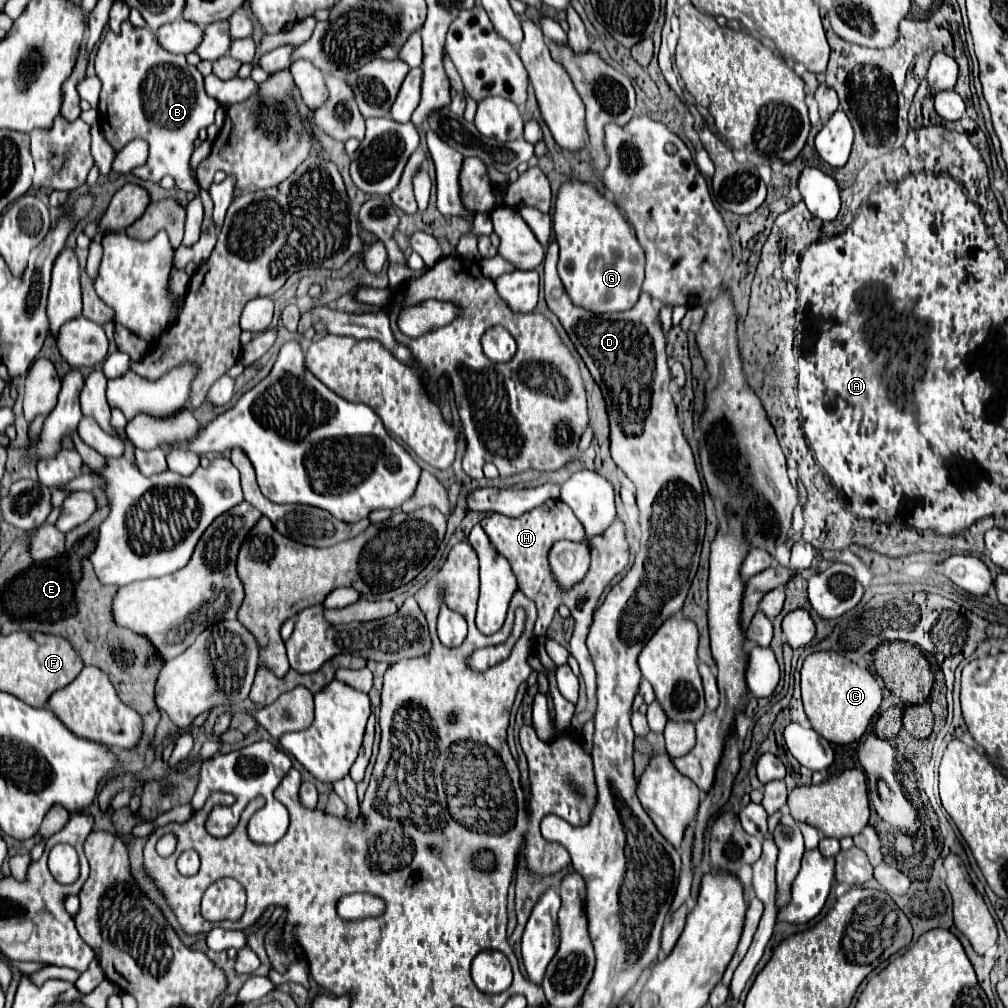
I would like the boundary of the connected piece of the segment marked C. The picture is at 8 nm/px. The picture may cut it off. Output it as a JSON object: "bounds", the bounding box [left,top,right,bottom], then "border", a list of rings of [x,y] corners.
{"bounds":[800,652,882,744],"border":[[[812,652],[800,670],[802,704],[812,728],[834,744],[856,742],[880,708],[882,690],[874,676],[836,652]]]}

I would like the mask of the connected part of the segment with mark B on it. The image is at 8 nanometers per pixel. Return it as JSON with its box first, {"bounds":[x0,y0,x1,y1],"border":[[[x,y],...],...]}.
{"bounds":[96,20,220,248],"border":[[[128,20],[122,22],[120,34],[108,30],[100,42],[96,76],[102,82],[100,122],[104,124],[104,132],[114,150],[122,150],[134,138],[142,138],[150,146],[146,164],[134,168],[132,174],[150,182],[160,182],[164,174],[170,174],[178,188],[196,192],[192,208],[186,210],[186,232],[182,242],[188,248],[194,246],[200,240],[204,208],[198,196],[198,184],[190,172],[190,156],[198,130],[208,128],[214,122],[214,112],[220,106],[204,92],[204,76],[196,66],[190,66],[184,56],[158,48],[154,32],[134,28]]]}

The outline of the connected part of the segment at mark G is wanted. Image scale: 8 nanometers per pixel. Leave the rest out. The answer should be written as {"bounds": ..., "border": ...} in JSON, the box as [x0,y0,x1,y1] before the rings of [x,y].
{"bounds":[554,182,646,314],"border":[[[566,182],[562,184],[556,206],[554,206],[554,236],[560,244],[560,260],[558,260],[558,274],[566,288],[570,300],[594,314],[602,312],[622,312],[630,310],[640,296],[642,282],[644,282],[644,264],[646,256],[636,240],[626,218],[620,214],[614,202],[608,202],[598,190],[584,182]]]}

